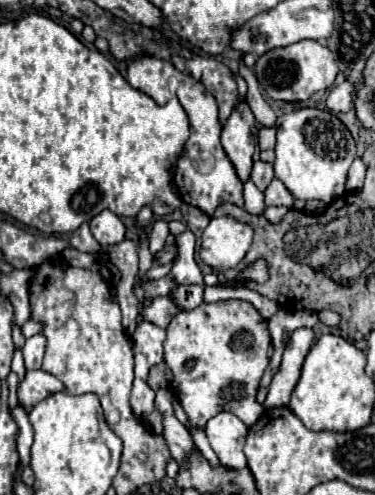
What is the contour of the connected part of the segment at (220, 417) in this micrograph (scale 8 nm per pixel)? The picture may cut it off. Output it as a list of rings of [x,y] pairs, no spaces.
[[[221,411],[207,421],[205,425],[207,439],[223,467],[229,467],[229,469],[247,467],[247,459],[243,455],[247,431],[249,427],[229,411]]]

